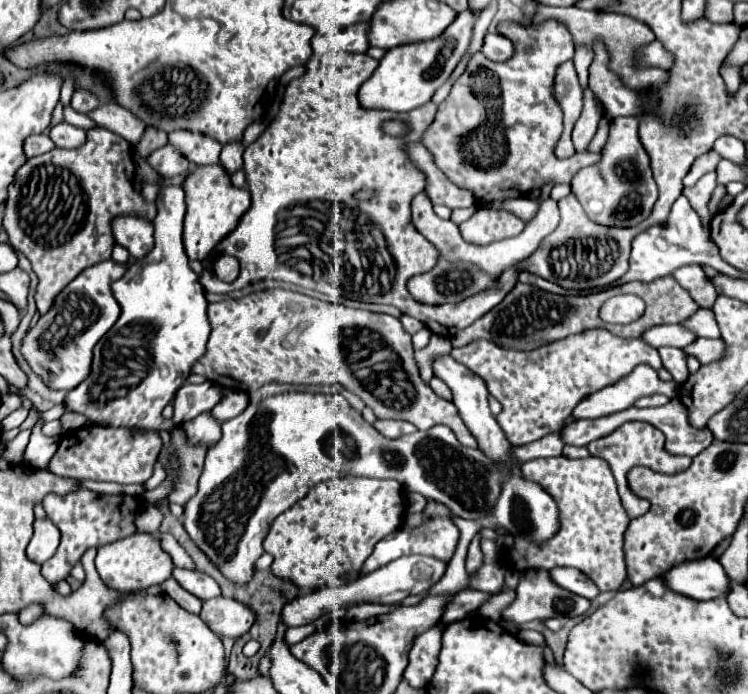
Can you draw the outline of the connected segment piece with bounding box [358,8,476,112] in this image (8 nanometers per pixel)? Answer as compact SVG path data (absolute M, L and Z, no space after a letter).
M466 8L456 16L456 22L450 24L438 38L432 38L430 42L412 42L406 46L396 46L394 50L386 52L378 68L374 70L374 74L360 86L360 92L358 92L360 104L364 108L410 112L430 102L432 94L446 82L450 72L466 54L472 40L474 20L476 20L474 10Z

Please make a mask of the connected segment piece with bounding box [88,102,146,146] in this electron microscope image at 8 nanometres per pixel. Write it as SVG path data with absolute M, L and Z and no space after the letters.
M116 102L100 104L98 110L92 110L88 114L88 118L92 118L98 126L104 126L104 128L112 130L114 134L122 136L132 146L136 146L140 142L140 136L146 128L140 122L140 118L134 118L134 114L130 110L126 110L124 106L118 106Z

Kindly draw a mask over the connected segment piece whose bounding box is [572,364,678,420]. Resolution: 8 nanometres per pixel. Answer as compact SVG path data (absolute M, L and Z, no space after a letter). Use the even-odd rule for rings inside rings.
M642 364L642 366L636 366L626 378L618 380L616 384L604 388L602 392L592 394L590 398L584 398L572 410L572 416L576 420L608 416L608 414L626 410L626 408L634 406L634 402L638 398L652 396L652 394L664 394L668 398L674 398L678 394L678 384L674 380L670 380L670 382L660 380L656 370Z

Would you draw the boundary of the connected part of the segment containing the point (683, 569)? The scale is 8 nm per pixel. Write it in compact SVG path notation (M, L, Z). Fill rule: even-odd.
M712 556L682 562L662 574L662 578L674 592L696 600L724 598L730 592L730 578L726 570Z

